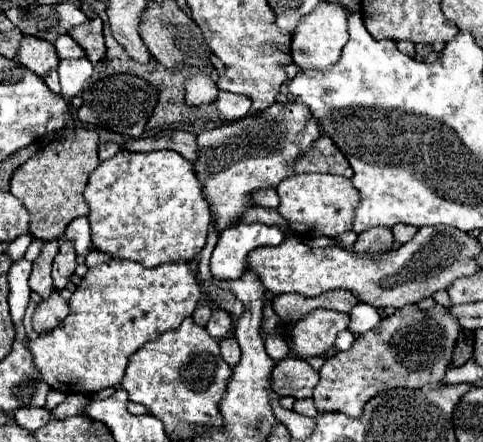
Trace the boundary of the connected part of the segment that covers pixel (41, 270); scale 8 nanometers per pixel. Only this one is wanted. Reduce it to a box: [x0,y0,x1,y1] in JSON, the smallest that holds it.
[30,241,60,297]

